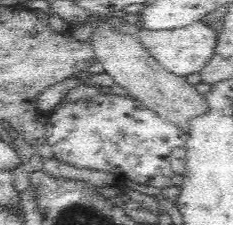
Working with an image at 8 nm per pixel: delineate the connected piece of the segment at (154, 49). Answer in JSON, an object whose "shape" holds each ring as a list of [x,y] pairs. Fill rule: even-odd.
{"shape":[[[191,23],[182,29],[152,31],[141,28],[137,35],[146,51],[168,71],[186,77],[198,73],[210,61],[217,44],[217,35],[208,23]]]}

